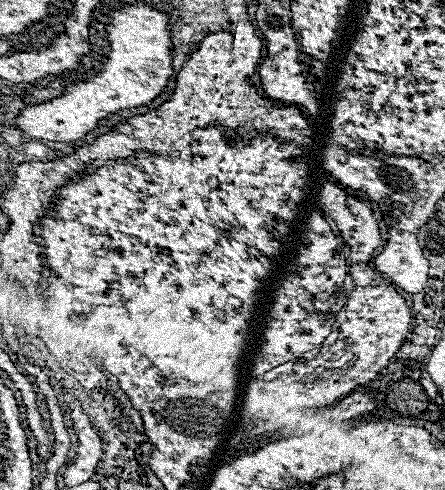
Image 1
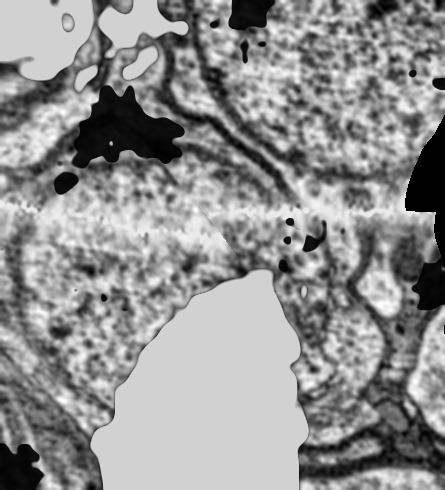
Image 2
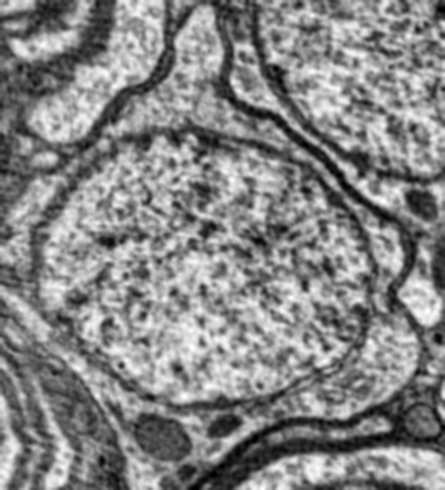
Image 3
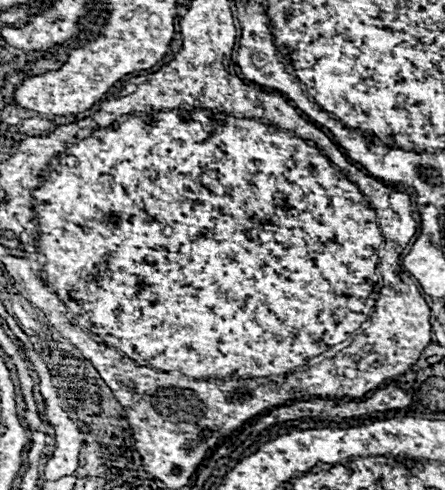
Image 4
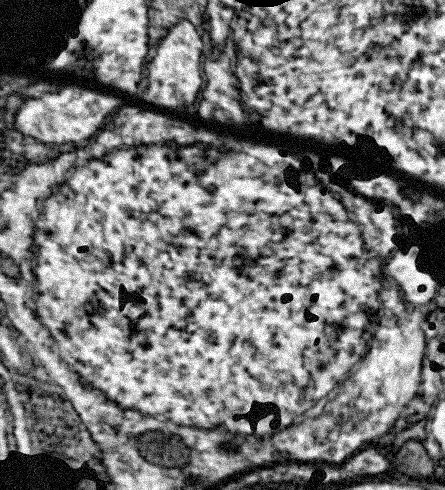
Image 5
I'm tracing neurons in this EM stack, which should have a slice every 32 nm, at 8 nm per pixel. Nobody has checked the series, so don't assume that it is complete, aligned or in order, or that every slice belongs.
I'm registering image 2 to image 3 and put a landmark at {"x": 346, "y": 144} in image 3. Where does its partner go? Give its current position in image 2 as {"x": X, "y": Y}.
{"x": 283, "y": 144}

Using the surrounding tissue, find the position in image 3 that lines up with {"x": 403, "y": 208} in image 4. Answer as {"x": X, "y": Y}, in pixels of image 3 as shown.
{"x": 395, "y": 237}

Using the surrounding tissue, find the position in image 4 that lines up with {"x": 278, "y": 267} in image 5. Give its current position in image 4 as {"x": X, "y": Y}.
{"x": 284, "y": 236}

